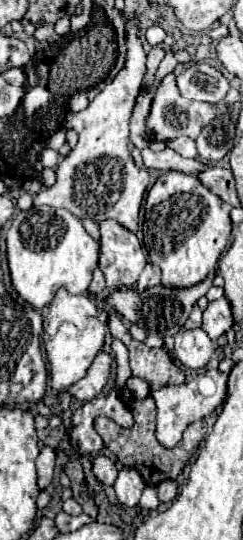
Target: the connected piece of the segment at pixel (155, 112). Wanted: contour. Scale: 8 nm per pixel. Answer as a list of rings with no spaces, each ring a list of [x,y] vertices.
[[[167,74],[161,84],[159,84],[159,90],[153,98],[153,104],[151,104],[151,114],[147,116],[147,126],[149,126],[149,134],[151,134],[151,140],[157,140],[157,142],[169,142],[177,136],[189,136],[189,138],[197,138],[201,128],[207,126],[217,114],[223,114],[227,110],[227,104],[225,102],[219,102],[217,106],[213,104],[207,104],[207,102],[191,102],[187,98],[183,98],[179,94],[179,88],[175,84],[175,74]]]

